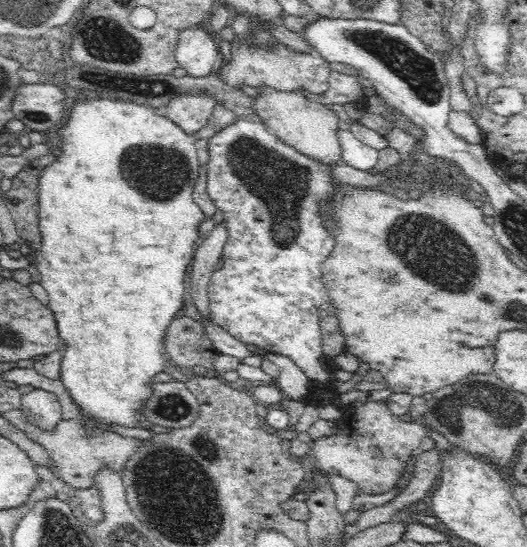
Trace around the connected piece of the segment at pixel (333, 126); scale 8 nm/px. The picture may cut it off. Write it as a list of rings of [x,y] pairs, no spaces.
[[[259,84],[259,96],[252,100],[249,107],[257,112],[265,129],[271,130],[275,137],[293,147],[301,155],[321,163],[321,165],[335,167],[342,161],[341,145],[336,132],[339,130],[339,117],[329,109],[329,106],[309,100],[303,90],[277,90],[266,84]]]

